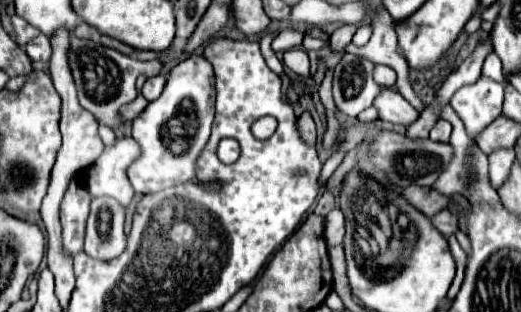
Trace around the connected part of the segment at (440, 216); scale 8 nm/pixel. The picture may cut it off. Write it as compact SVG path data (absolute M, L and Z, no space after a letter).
M442 210L442 212L438 212L434 218L430 218L432 220L432 224L434 224L434 228L440 232L440 234L444 234L444 236L450 236L450 234L454 234L456 232L456 228L458 228L458 224L456 224L456 218L448 212L448 210Z

